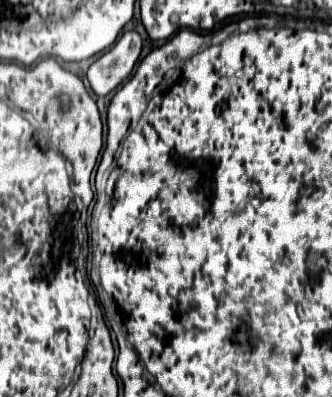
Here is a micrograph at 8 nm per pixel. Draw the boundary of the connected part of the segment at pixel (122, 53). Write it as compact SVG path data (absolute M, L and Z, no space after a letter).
M124 32L120 40L90 66L87 79L96 96L108 96L130 76L142 47L138 32Z

